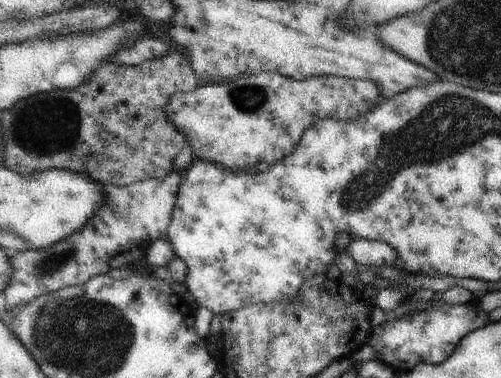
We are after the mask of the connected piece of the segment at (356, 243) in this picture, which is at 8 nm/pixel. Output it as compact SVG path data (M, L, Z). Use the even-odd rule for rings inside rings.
M352 236L348 252L354 262L360 266L396 268L396 262L398 262L396 250L379 240L362 240Z

